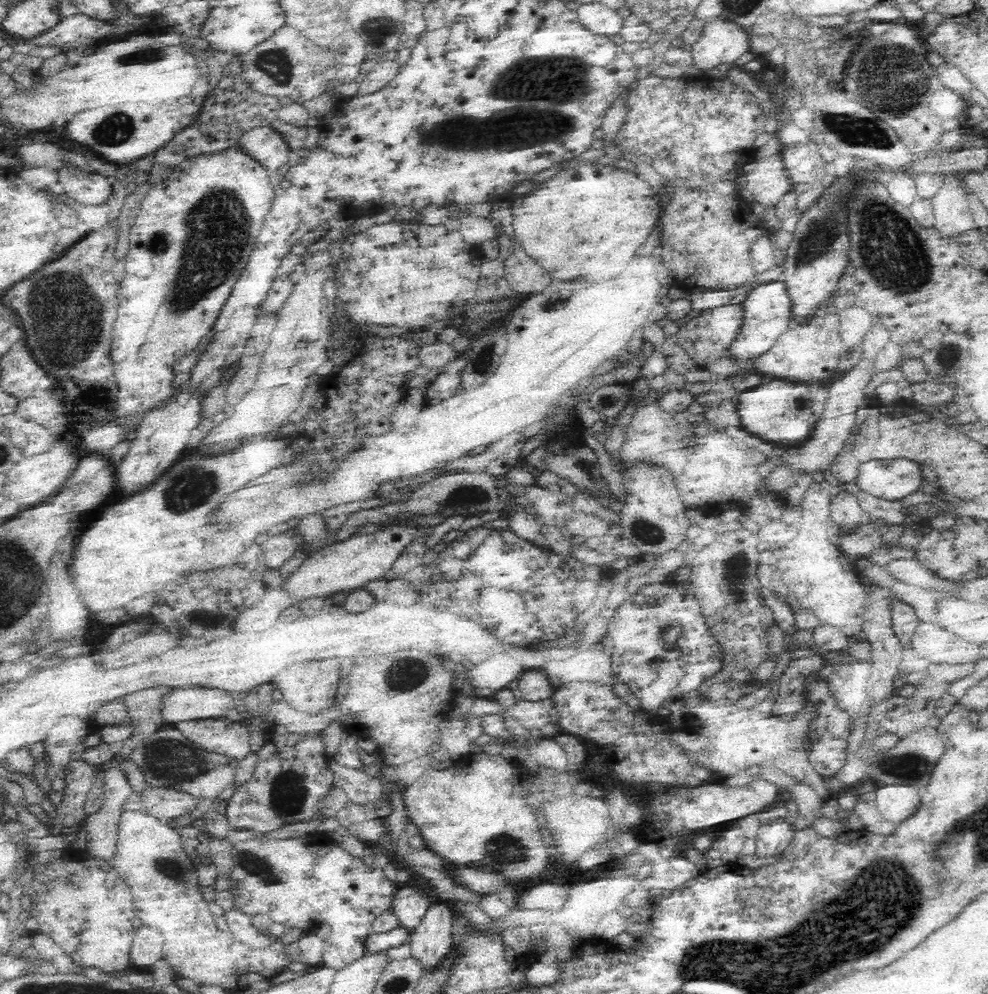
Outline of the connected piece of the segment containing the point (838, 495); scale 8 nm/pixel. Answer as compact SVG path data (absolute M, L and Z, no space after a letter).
M848 490L833 491L829 511L832 519L834 519L832 524L836 528L854 529L854 527L863 523L868 518L864 508L858 506L858 498L852 492L848 492Z

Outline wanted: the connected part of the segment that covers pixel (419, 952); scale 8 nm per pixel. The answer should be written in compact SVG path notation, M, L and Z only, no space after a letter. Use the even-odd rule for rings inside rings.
M437 895L436 903L430 907L426 912L422 922L411 931L410 946L412 948L412 958L417 960L423 974L428 974L432 970L438 970L446 956L450 955L452 951L452 923L453 923L453 910L447 900Z

